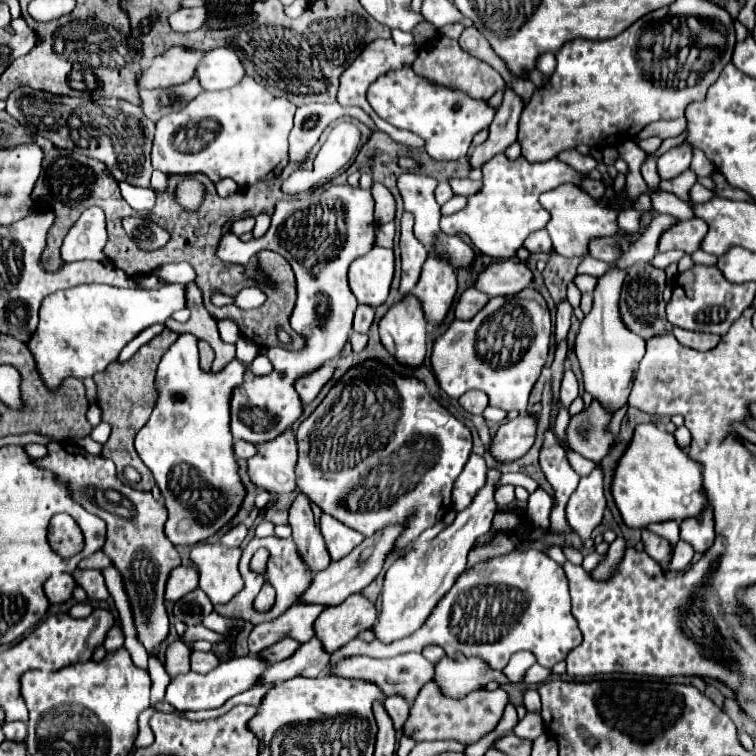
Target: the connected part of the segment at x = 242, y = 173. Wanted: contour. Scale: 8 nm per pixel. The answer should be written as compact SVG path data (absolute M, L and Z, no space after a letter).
M245 76L241 84L229 90L203 92L183 110L157 122L151 150L153 168L165 174L203 172L211 182L231 178L241 188L255 184L267 178L269 172L279 172L287 166L287 138L295 110L293 102L269 94L251 76Z

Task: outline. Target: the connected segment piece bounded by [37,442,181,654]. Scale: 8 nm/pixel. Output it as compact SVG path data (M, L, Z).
M53 442L47 446L49 456L37 460L41 468L49 468L59 480L65 480L79 504L105 520L107 538L103 552L111 558L113 566L121 572L125 592L131 602L133 622L139 642L149 654L157 654L159 646L169 636L169 614L165 608L165 584L173 568L181 564L181 556L163 532L167 520L165 506L157 502L151 492L137 490L117 478L115 464L103 456L87 454L83 448L73 448L73 444Z

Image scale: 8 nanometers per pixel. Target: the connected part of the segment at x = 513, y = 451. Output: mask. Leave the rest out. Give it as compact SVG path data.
M521 414L515 420L507 420L499 426L489 445L489 452L499 464L513 462L527 454L535 442L535 418Z

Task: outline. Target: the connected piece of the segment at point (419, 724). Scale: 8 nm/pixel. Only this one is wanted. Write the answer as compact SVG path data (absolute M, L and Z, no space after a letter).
M437 682L425 684L421 688L417 700L411 706L409 720L405 722L405 732L415 740L459 740L465 744L473 744L479 738L483 738L487 732L491 732L497 726L497 722L503 716L507 704L507 692L503 688L497 690L473 690L463 698L451 698L443 696L443 690Z

